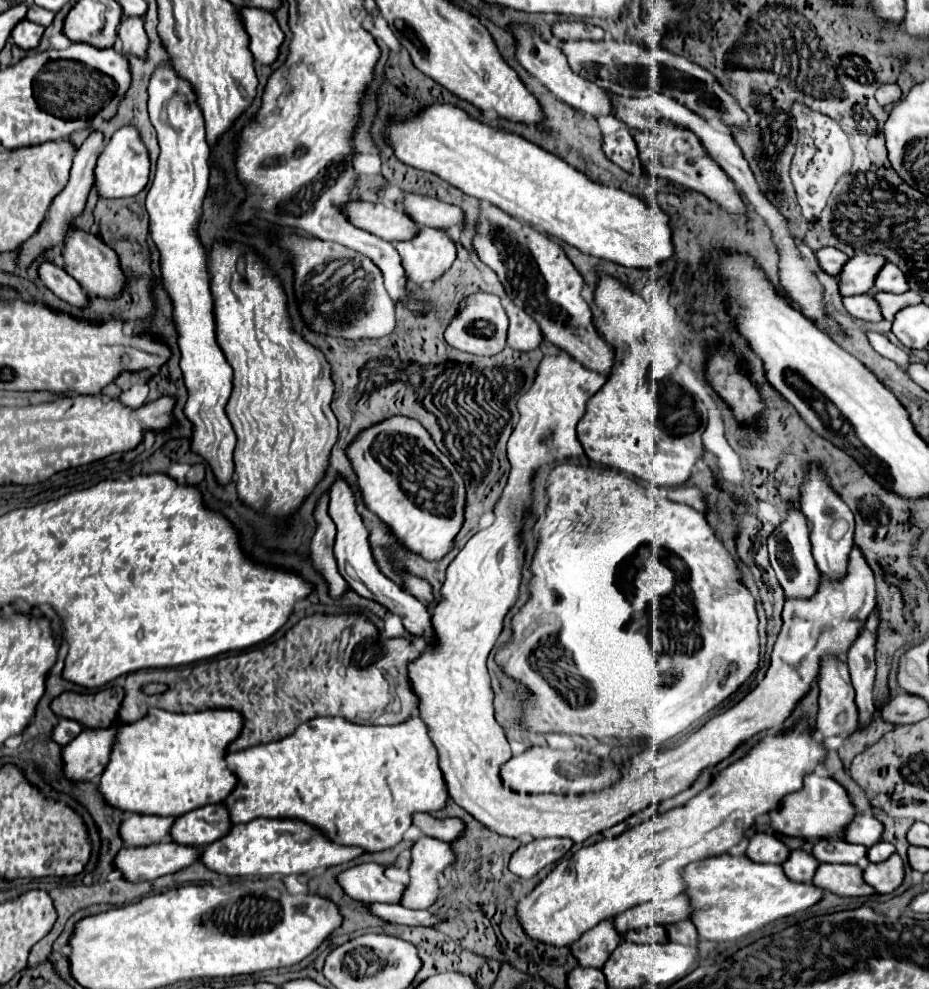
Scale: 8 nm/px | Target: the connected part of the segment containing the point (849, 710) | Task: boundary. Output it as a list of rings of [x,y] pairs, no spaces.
[[[828,660],[828,664],[824,664],[822,672],[820,672],[820,696],[818,696],[818,716],[816,716],[816,728],[824,738],[830,736],[850,736],[856,732],[858,728],[858,712],[856,712],[856,704],[852,702],[854,696],[854,688],[850,684],[850,676],[848,676],[848,666],[844,660]]]

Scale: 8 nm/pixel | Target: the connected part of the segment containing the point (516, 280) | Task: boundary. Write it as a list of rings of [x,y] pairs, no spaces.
[[[482,202],[476,224],[476,236],[472,238],[472,244],[478,258],[498,274],[508,298],[516,306],[520,306],[520,308],[516,308],[514,304],[506,306],[510,318],[508,330],[510,348],[528,352],[538,348],[540,342],[546,338],[548,342],[568,352],[586,368],[602,372],[604,376],[610,374],[612,348],[608,348],[608,344],[596,332],[592,324],[592,310],[582,298],[584,280],[558,242],[540,234],[526,222],[508,216],[500,208]]]

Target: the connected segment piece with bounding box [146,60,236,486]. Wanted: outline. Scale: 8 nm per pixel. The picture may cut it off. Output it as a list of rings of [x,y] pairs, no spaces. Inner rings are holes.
[[[172,62],[156,66],[148,86],[148,114],[158,132],[160,156],[156,174],[146,196],[146,210],[150,214],[150,232],[160,250],[160,264],[166,292],[174,304],[174,322],[178,328],[178,346],[182,352],[180,368],[188,388],[186,416],[194,424],[192,452],[200,454],[212,468],[220,486],[232,482],[234,476],[234,430],[224,412],[232,392],[232,368],[226,362],[216,342],[216,322],[210,294],[210,278],[206,272],[206,252],[196,236],[198,218],[202,214],[202,200],[208,190],[208,144],[204,134],[204,116],[196,100],[192,84],[176,74]]]

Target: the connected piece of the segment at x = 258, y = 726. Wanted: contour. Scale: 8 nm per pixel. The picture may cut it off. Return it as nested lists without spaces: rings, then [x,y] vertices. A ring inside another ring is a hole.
[[[314,614],[302,618],[292,626],[282,638],[240,652],[238,656],[226,656],[206,664],[194,664],[172,670],[146,670],[138,676],[128,674],[124,680],[124,700],[116,714],[116,720],[130,724],[146,716],[148,708],[162,708],[168,712],[200,712],[200,710],[236,710],[244,716],[244,726],[240,736],[228,744],[226,752],[238,752],[250,746],[268,744],[282,740],[294,732],[302,722],[308,722],[318,716],[340,716],[352,724],[400,724],[408,720],[410,712],[418,708],[418,698],[410,688],[406,666],[418,656],[418,648],[406,638],[392,638],[390,642],[378,642],[378,630],[364,616],[324,616]],[[164,682],[168,690],[164,694],[146,696],[140,692],[142,684]]]

